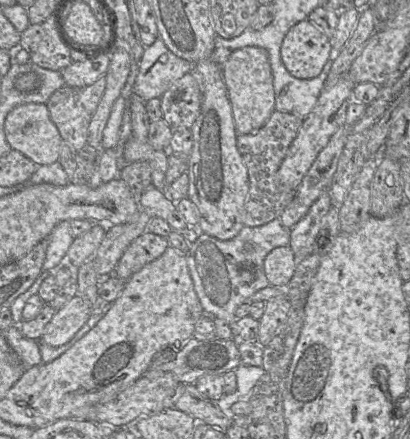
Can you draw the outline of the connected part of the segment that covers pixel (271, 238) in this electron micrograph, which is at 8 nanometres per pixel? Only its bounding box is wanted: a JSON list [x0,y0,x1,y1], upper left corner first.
[186,218,290,367]

